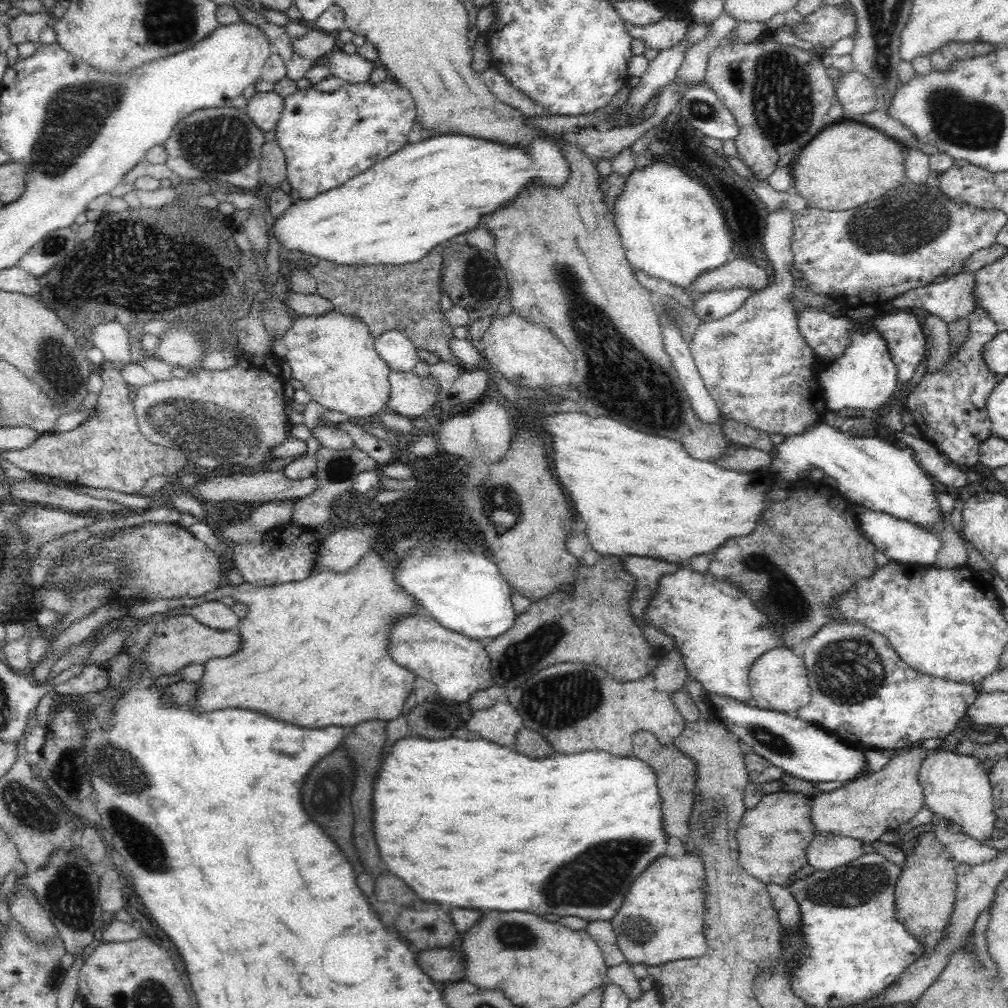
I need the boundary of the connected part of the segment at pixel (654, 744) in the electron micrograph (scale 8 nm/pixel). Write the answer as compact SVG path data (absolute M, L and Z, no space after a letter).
M646 730L637 731L636 734L633 734L632 740L632 756L646 762L654 770L656 786L659 789L661 813L663 814L664 835L668 840L676 838L684 845L689 836L688 817L694 802L695 763L686 754L676 750L672 743L664 746L656 740L654 734Z

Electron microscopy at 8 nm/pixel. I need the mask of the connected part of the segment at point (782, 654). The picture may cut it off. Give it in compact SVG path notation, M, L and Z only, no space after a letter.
M784 646L761 654L750 668L749 682L751 697L747 703L750 706L794 715L811 699L804 657L794 653L790 647Z

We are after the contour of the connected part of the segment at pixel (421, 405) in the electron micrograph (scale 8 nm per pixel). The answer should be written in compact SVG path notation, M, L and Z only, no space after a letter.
M390 371L387 376L389 395L386 410L416 420L429 416L436 404L434 379L418 380L411 372Z

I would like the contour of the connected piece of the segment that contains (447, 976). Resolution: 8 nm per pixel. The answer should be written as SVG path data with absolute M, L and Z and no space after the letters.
M447 948L424 950L416 955L416 962L434 982L462 981L465 978L461 952L452 952Z

